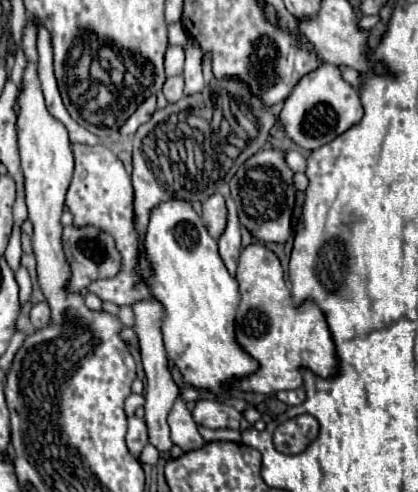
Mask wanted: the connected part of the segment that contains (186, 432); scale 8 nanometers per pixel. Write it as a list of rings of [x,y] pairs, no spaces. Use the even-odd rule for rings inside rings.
[[[178,399],[174,403],[174,409],[168,415],[168,427],[170,427],[170,437],[174,441],[174,445],[178,445],[184,451],[192,451],[202,447],[206,441],[200,437],[196,423],[192,421],[190,411],[186,409],[186,405]]]

